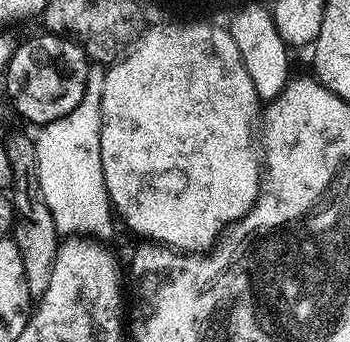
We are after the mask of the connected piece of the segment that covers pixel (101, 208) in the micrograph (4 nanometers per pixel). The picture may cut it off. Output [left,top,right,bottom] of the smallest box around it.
[35,62,115,238]

